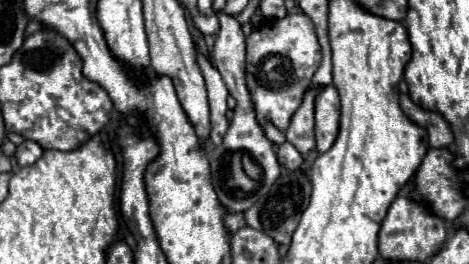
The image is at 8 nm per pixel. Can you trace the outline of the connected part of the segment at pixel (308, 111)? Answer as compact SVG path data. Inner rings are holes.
M309 88L303 94L303 104L299 106L299 110L293 114L291 124L285 132L287 140L301 152L307 154L309 150L315 148L315 116L313 116L313 108L315 108L315 98L319 96L323 88Z

